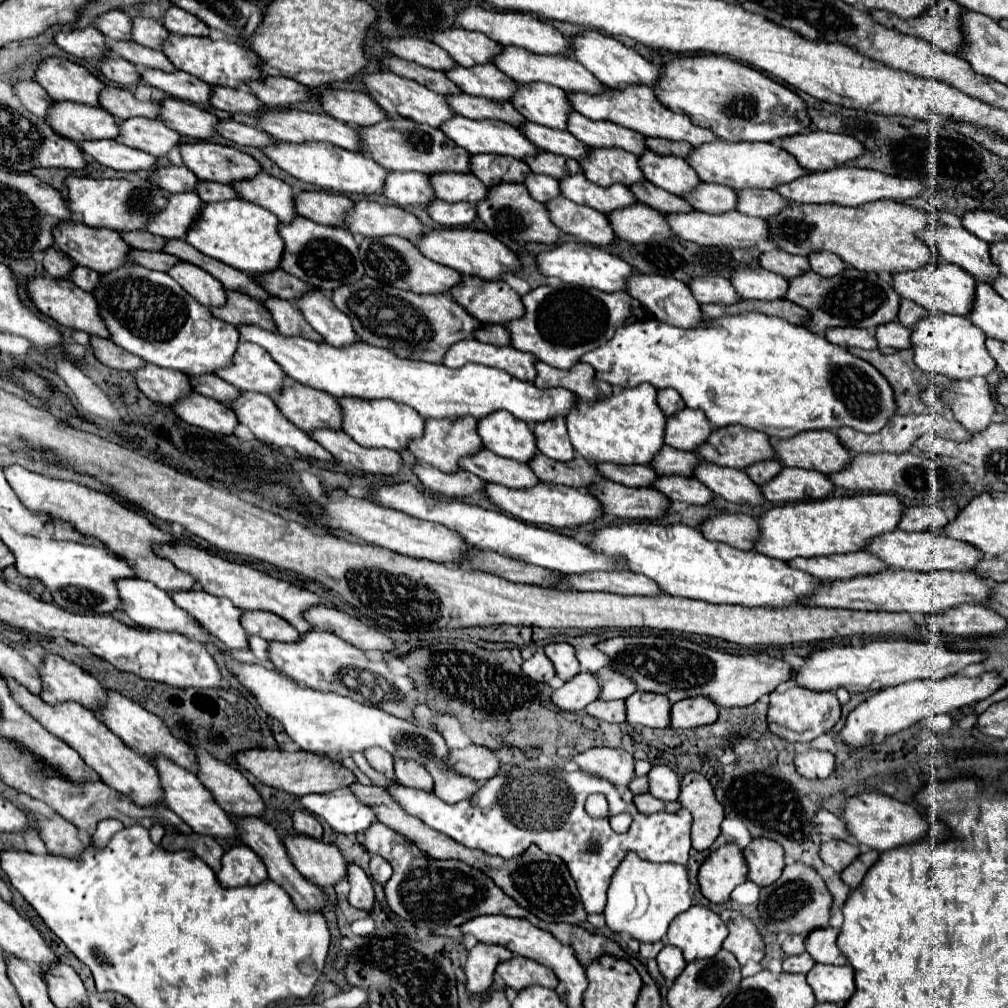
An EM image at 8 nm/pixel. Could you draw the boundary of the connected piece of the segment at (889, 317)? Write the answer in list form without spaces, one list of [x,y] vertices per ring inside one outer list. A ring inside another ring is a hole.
[[[847,267],[841,275],[831,279],[821,277],[813,271],[807,275],[799,275],[799,279],[791,279],[787,299],[811,311],[811,323],[807,323],[807,329],[815,333],[823,333],[829,327],[875,329],[897,319],[901,301],[901,297],[895,293],[893,285],[885,277],[855,271],[853,267]]]

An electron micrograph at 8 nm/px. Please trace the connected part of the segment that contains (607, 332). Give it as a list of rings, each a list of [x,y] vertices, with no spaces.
[[[543,285],[521,297],[525,305],[525,317],[511,321],[507,329],[511,331],[511,347],[533,353],[539,361],[557,367],[571,369],[581,361],[581,357],[595,347],[607,343],[615,329],[623,327],[629,317],[651,319],[651,313],[641,305],[635,309],[635,299],[627,293],[603,293],[589,287]]]

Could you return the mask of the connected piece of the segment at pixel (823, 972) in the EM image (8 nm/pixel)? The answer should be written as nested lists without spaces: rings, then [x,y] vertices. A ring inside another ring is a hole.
[[[815,963],[815,967],[807,973],[807,983],[813,989],[817,1001],[821,1001],[821,1003],[849,1001],[849,997],[855,993],[851,965],[837,967],[837,965]]]

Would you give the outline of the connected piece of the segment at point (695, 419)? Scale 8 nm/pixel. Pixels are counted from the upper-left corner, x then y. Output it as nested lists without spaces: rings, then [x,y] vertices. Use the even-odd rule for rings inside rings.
[[[685,407],[683,411],[667,419],[665,443],[681,451],[695,451],[709,439],[711,433],[713,425],[707,421],[707,415],[703,415],[703,411]]]

